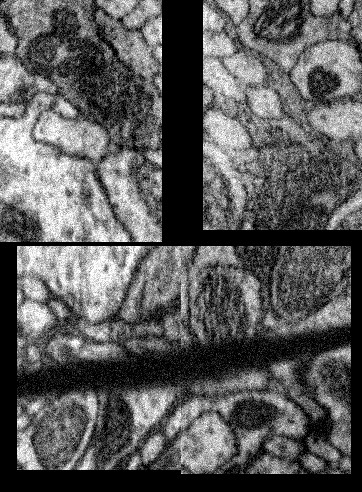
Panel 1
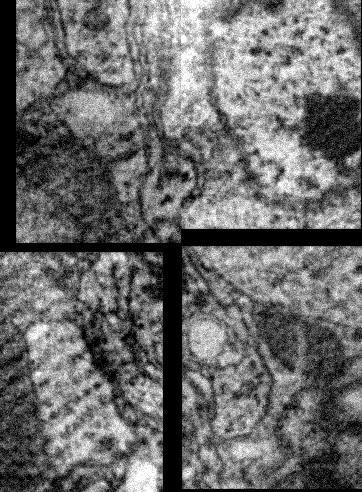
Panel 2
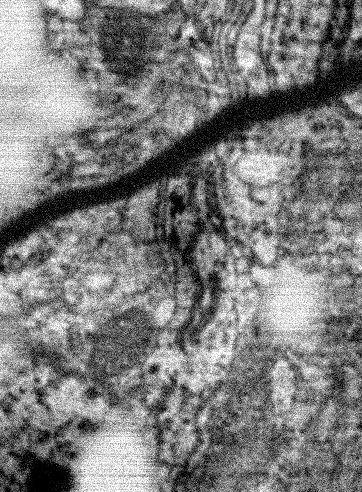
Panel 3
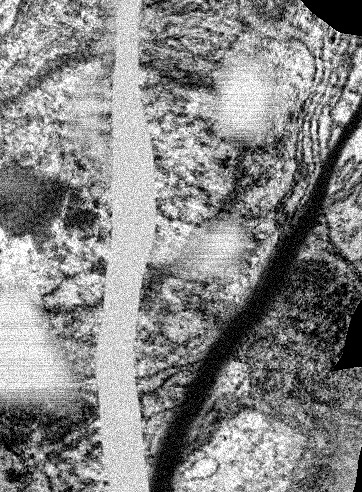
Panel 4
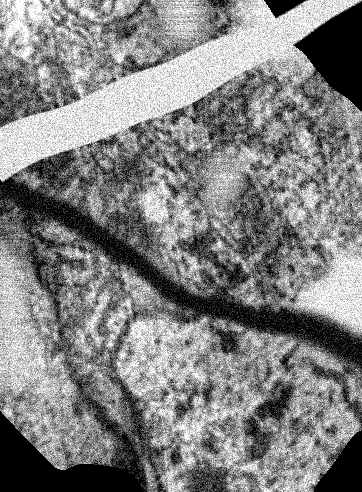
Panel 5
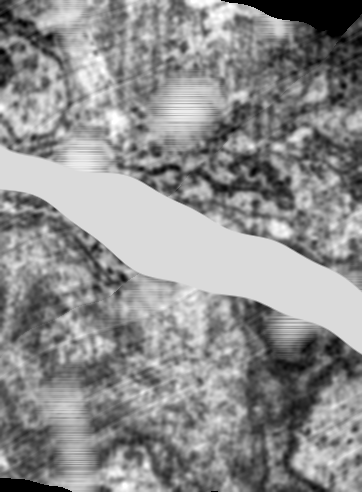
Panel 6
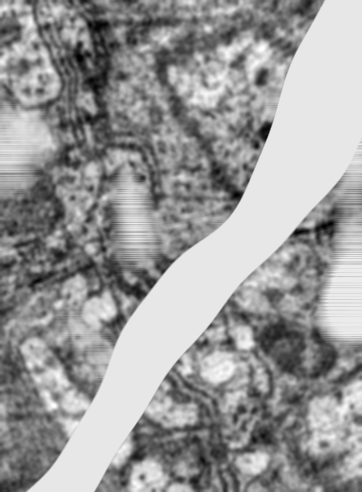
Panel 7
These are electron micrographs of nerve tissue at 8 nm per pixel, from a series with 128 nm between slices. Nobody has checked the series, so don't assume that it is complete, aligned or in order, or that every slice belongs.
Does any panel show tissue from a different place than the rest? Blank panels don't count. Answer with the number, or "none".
1

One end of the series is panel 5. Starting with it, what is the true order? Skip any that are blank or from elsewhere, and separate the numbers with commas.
5, 3, 6, 7, 2, 4

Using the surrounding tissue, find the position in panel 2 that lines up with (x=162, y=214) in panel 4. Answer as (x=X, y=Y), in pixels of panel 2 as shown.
(x=243, y=101)

